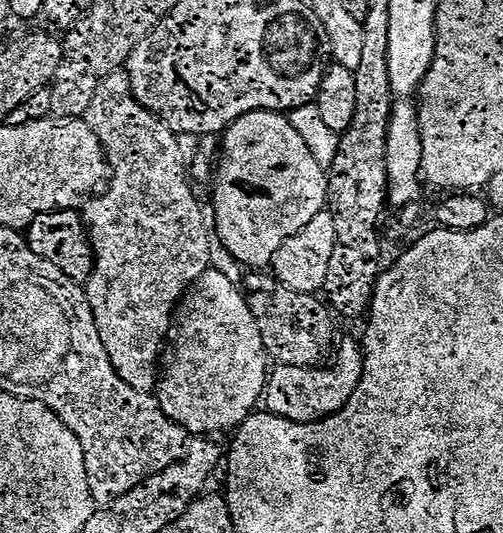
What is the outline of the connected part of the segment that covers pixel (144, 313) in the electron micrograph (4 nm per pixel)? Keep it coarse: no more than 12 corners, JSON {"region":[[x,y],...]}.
{"region":[[128,78],[83,117],[111,176],[83,290],[113,372],[149,393],[209,235],[174,132]]}

